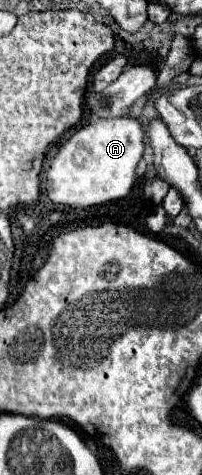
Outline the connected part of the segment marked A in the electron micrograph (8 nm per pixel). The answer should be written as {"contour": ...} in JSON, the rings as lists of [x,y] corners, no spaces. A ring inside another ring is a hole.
{"contour":[[[135,118],[95,120],[77,130],[57,152],[47,172],[47,196],[55,204],[89,208],[125,198],[135,182],[135,168],[143,154],[145,132]]]}

